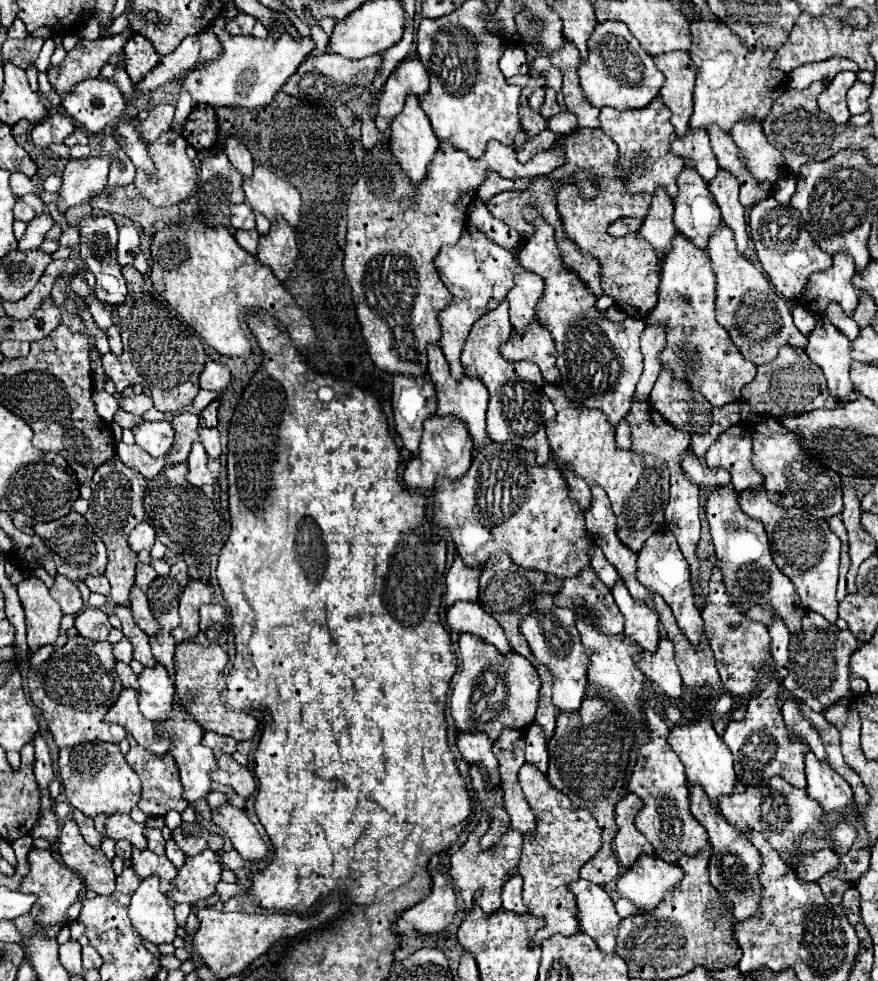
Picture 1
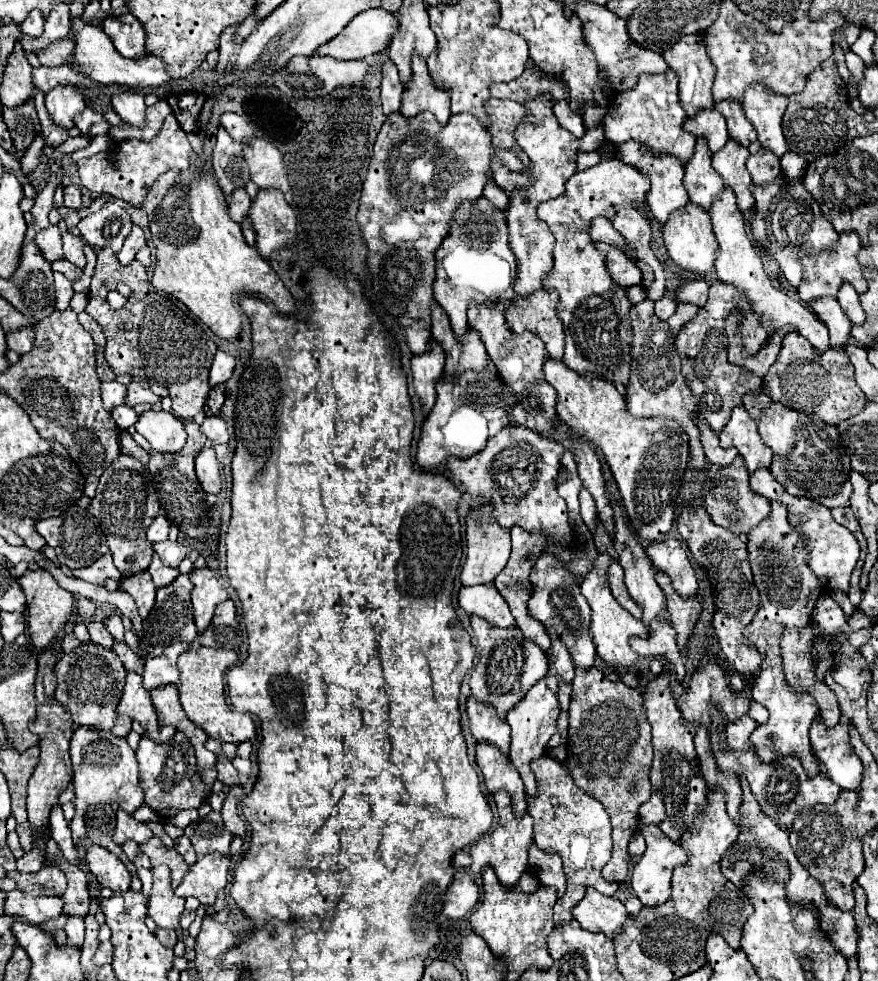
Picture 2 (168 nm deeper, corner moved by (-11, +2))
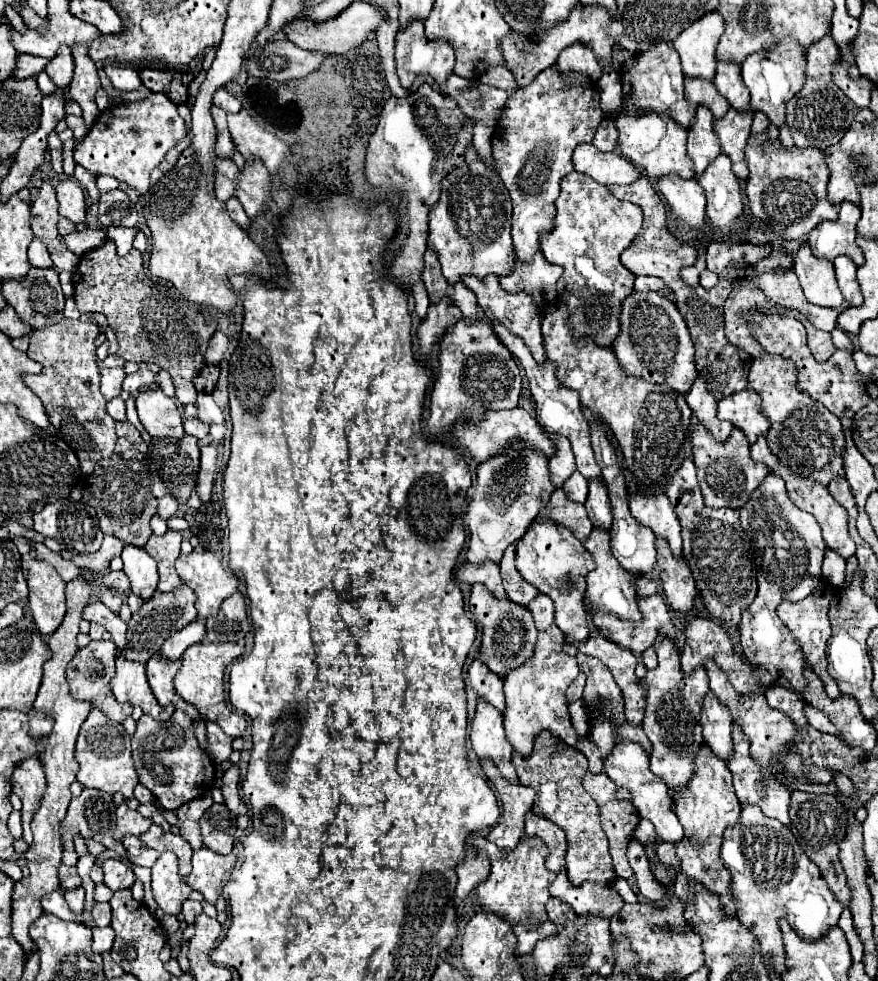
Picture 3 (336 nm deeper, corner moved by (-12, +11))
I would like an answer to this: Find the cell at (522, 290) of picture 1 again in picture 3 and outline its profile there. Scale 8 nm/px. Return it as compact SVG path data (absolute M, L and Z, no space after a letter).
M555 65L545 69L529 87L519 87L509 95L503 115L493 131L491 143L493 143L493 159L495 159L497 173L503 185L509 189L513 201L511 237L513 237L513 249L517 261L529 263L535 257L535 253L541 249L541 237L553 229L553 221L555 221L553 203L559 197L559 183L567 173L573 171L571 155L579 143L593 141L593 133L597 131L601 121L603 121L603 111L599 105L599 91L565 89L565 85L561 85L561 77Z

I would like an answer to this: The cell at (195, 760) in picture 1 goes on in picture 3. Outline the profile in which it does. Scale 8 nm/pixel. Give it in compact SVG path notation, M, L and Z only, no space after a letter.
M161 655L153 657L153 661L147 661L147 679L149 679L149 685L151 685L153 695L157 697L157 701L159 701L161 707L173 705L177 709L183 709L193 721L199 721L201 719L199 711L193 705L185 703L177 695L177 691L173 687L173 679L175 679L175 673L179 671L179 665L181 665L179 661L175 661L175 663L161 661Z

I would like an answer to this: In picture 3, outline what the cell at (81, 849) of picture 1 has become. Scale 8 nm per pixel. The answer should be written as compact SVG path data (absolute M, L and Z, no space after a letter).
M105 859L101 869L105 873L105 885L113 891L129 889L135 883L135 873L119 859Z

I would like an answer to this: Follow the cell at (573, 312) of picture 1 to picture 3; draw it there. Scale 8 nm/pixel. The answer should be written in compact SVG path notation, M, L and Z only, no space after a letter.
M577 171L569 173L561 181L561 195L555 201L557 215L555 215L555 227L545 241L541 241L541 251L545 259L553 265L561 265L565 271L561 275L561 281L557 281L557 299L565 303L567 307L567 325L575 331L575 337L579 339L593 339L599 347L613 347L613 341L619 335L619 315L621 305L627 295L633 293L633 281L635 275L629 273L621 261L619 255L633 243L633 239L639 235L641 229L641 209L629 201L619 201L611 195L611 191L605 185L595 183L591 177L585 177Z

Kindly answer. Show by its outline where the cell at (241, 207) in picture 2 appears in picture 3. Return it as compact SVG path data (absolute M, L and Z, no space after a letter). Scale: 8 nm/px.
M215 159L215 195L219 201L229 201L235 197L239 185L239 167L233 161Z

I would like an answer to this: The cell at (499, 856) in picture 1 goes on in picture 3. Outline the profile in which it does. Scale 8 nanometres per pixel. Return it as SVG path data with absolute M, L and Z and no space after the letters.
M481 761L481 767L501 799L501 819L491 829L487 839L499 845L499 849L511 851L521 841L525 815L531 811L537 793L525 785L511 785L505 777L501 777L501 773L497 773L497 767L491 761Z

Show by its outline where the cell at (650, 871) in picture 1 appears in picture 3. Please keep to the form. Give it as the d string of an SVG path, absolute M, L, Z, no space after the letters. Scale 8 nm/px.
M631 741L617 743L613 753L609 753L609 757L605 759L605 773L611 777L613 783L617 783L619 787L623 787L631 793L633 807L639 811L639 815L643 819L649 819L655 825L659 841L673 843L673 845L677 845L681 841L683 827L681 827L681 823L679 823L679 819L671 807L667 785L661 779L657 779L657 775L653 775L653 771L649 769L649 757L641 749L641 745L631 743Z

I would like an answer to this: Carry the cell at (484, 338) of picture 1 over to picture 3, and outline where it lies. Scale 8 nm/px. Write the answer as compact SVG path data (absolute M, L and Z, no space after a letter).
M465 277L465 287L469 287L475 297L479 307L483 309L483 313L491 315L493 319L497 319L501 325L505 325L513 335L521 337L523 343L529 347L531 355L537 357L535 361L541 365L545 363L545 349L543 349L543 337L541 337L541 311L537 309L537 305L533 305L533 299L527 293L505 293L499 287L499 279L497 277L485 277L485 281L477 281L475 277Z

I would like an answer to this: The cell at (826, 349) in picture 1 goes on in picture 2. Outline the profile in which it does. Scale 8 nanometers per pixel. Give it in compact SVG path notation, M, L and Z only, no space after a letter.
M816 298L810 302L814 314L828 326L832 348L844 348L850 340L850 320L842 312L836 298Z

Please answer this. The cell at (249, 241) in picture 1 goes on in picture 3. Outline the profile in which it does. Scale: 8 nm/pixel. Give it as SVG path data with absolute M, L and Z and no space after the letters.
M233 197L233 199L229 199L225 205L227 205L227 211L229 211L231 219L233 219L233 221L237 221L237 223L241 225L241 229L245 229L245 231L247 231L251 221L249 221L249 217L245 215L245 209L243 209L243 205L241 205L241 203L239 203L235 197Z

